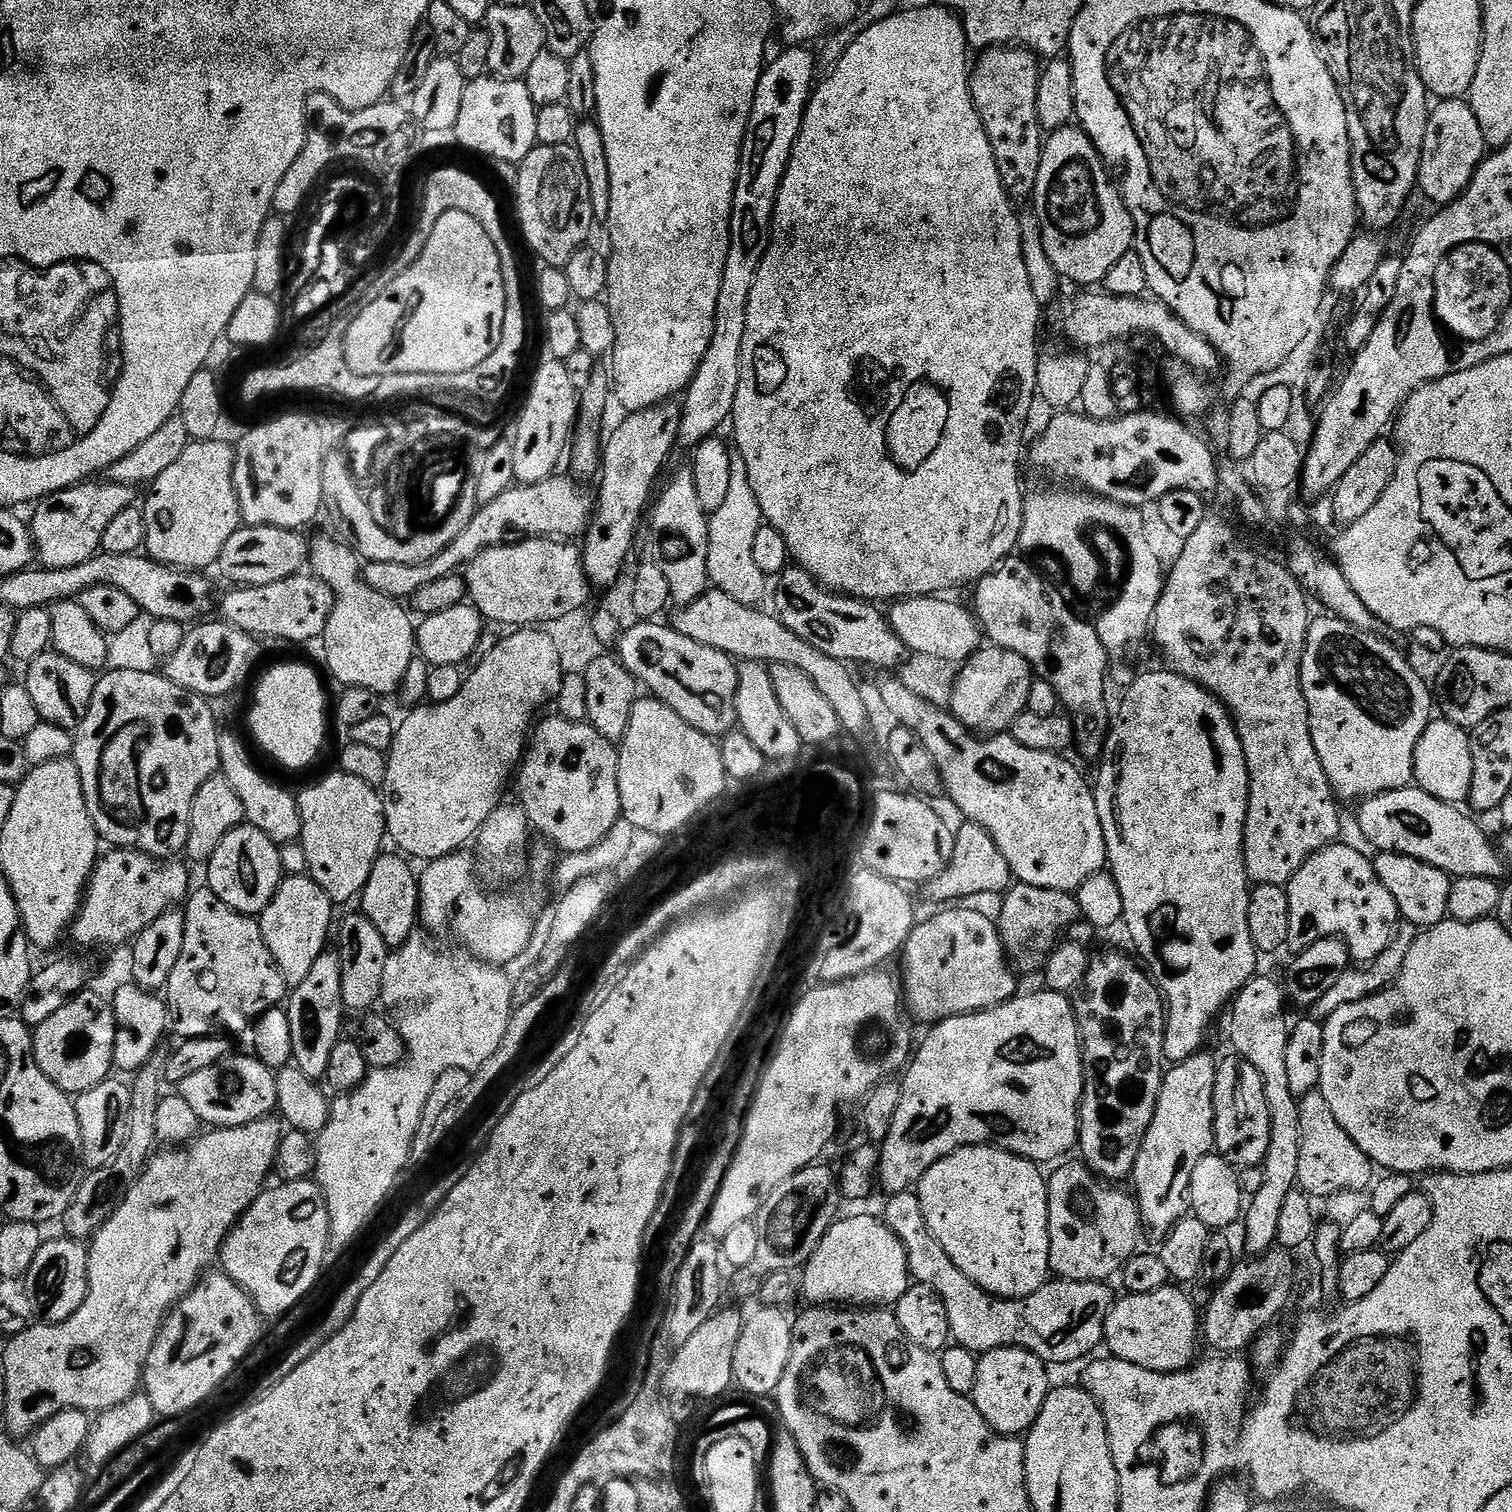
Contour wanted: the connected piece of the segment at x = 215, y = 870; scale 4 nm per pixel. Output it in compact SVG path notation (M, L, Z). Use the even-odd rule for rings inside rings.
M247 822L230 830L226 838L222 838L218 850L206 862L208 880L206 886L215 896L222 898L226 906L238 910L243 916L259 917L260 913L270 906L270 898L278 890L284 867L280 861L280 849L262 830Z

